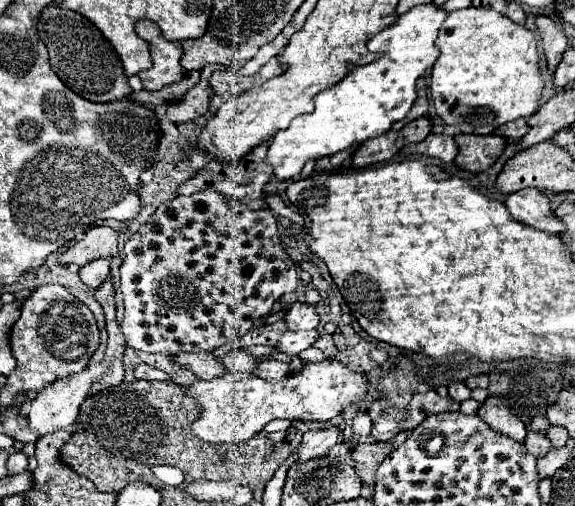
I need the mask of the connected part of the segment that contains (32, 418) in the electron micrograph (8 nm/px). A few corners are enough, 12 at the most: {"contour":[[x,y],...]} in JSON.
{"contour":[[104,364],[56,380],[36,394],[28,428],[54,434],[76,422]]}

